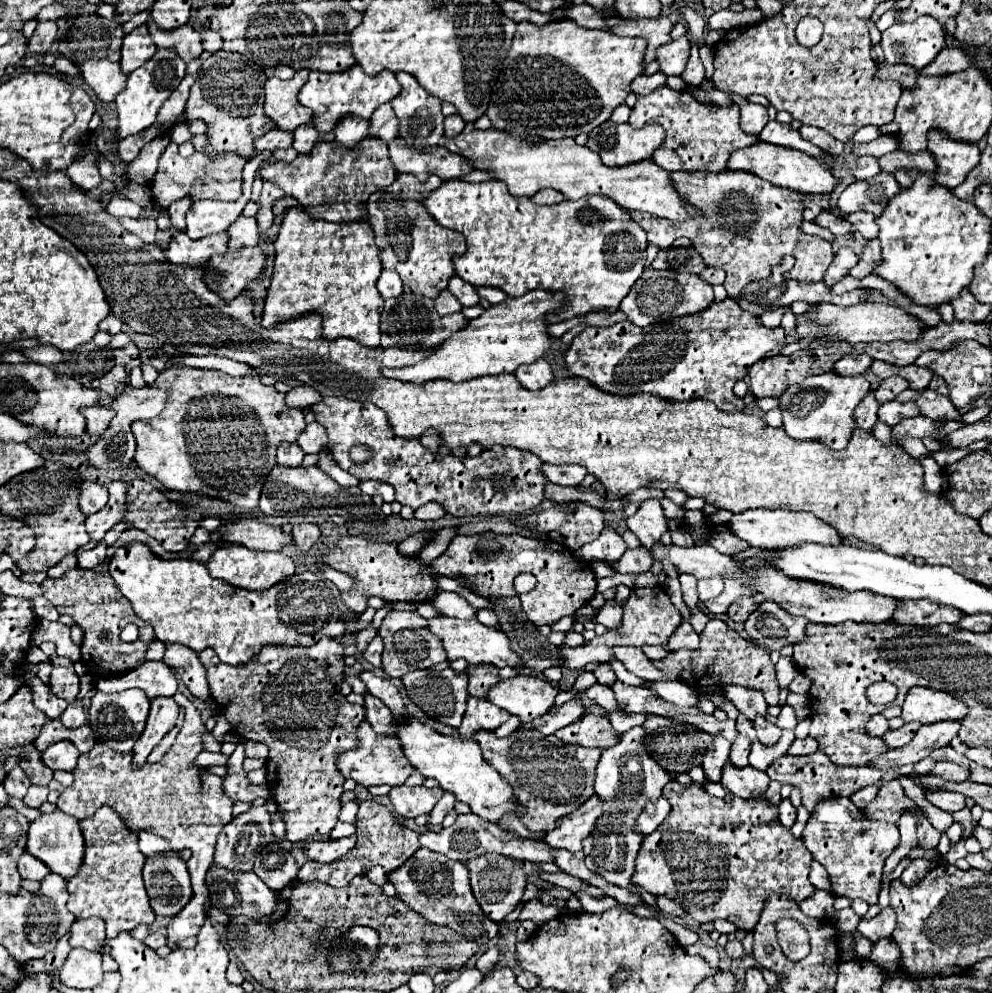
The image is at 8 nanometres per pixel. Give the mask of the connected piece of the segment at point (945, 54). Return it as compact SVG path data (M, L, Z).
M943 48L937 54L937 60L933 64L927 64L927 68L919 70L917 74L921 76L947 76L953 72L961 72L971 66L971 60L967 58L967 52L961 48Z

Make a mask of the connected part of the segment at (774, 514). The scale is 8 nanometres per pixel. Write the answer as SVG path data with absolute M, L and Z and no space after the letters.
M747 510L741 514L735 514L729 522L729 530L745 540L749 546L765 546L765 548L785 548L801 542L819 542L819 544L841 544L837 532L815 518L809 512L793 512L793 510Z

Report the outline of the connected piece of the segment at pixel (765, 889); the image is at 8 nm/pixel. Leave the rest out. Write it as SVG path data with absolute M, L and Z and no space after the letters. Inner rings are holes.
M671 780L663 788L663 796L669 800L671 812L655 832L643 838L635 860L635 872L631 876L635 886L641 886L653 896L671 898L701 924L725 918L743 930L753 930L757 926L763 902L769 894L783 892L791 894L797 902L803 902L815 892L815 886L809 882L809 864L813 860L809 850L801 840L795 840L781 822L777 822L777 806L767 804L765 796L743 800L727 794L725 800L717 800L695 782L681 792L677 780Z

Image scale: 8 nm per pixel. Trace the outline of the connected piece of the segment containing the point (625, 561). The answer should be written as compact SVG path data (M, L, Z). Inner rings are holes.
M643 546L635 548L635 550L625 550L623 558L613 564L615 572L633 572L633 574L639 574L639 572L647 572L653 564L653 556L649 556L649 550L645 550Z

